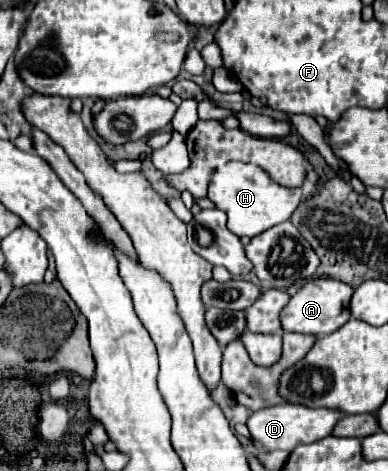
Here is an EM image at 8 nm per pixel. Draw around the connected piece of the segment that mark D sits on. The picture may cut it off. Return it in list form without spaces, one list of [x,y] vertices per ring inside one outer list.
[[[276,404],[258,412],[252,412],[248,418],[248,432],[252,438],[252,444],[256,450],[286,450],[292,452],[298,444],[312,444],[320,438],[326,438],[332,434],[334,424],[340,420],[338,410],[328,410],[328,408],[306,408],[298,404]]]

